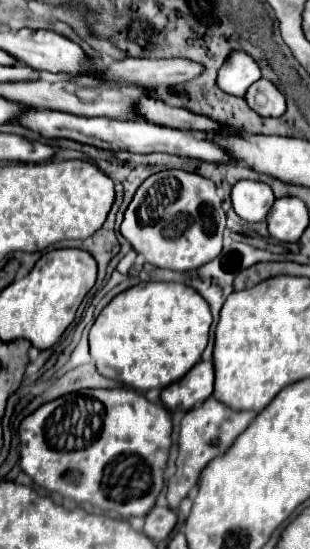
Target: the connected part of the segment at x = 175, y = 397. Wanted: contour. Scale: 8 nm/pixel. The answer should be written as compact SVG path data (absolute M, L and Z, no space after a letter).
M197 363L183 379L161 391L161 401L169 411L191 411L213 393L213 363Z

